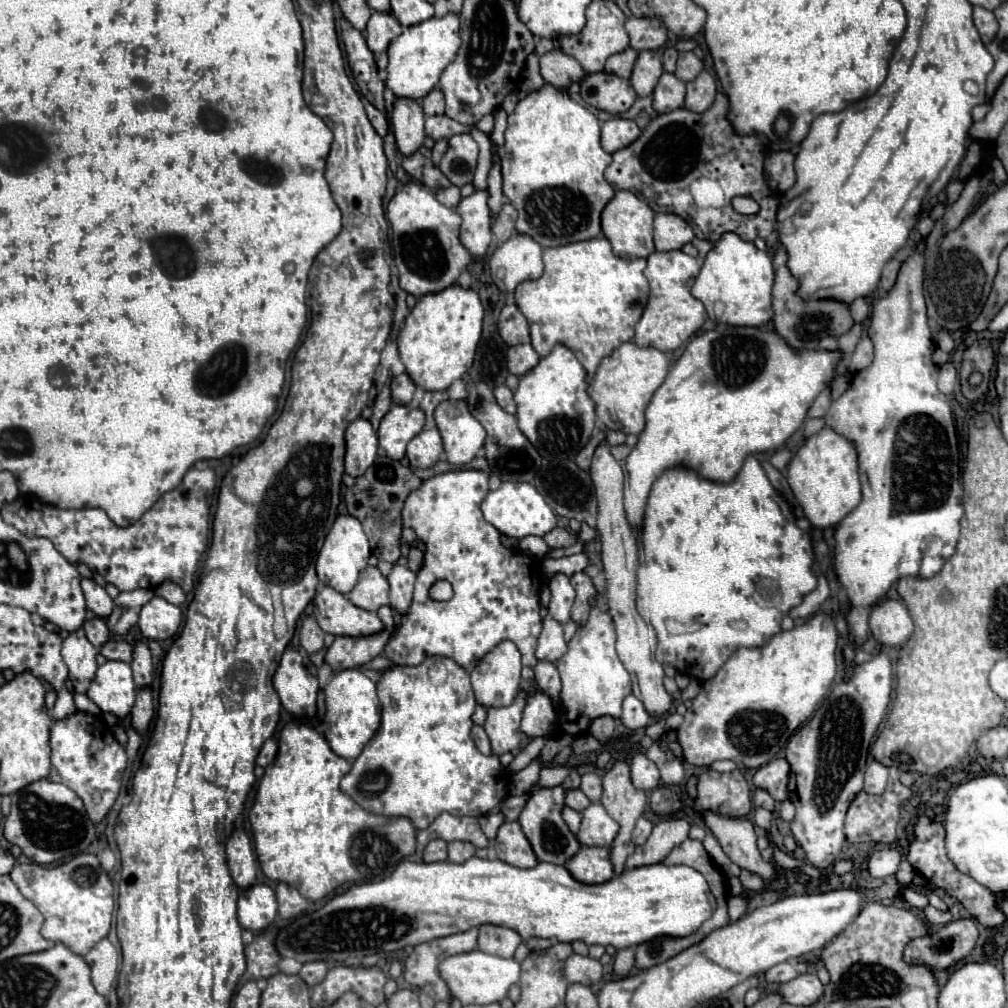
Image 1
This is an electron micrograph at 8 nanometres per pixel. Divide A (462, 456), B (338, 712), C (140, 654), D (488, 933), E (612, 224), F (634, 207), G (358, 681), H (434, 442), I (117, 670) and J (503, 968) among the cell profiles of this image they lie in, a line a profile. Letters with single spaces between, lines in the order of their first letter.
A
B G
C
D
E F
H
I
J

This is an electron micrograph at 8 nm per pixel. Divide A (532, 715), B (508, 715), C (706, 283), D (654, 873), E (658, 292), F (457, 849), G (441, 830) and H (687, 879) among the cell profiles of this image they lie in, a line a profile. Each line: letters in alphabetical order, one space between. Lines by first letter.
A
B
C
D H
E
F
G

